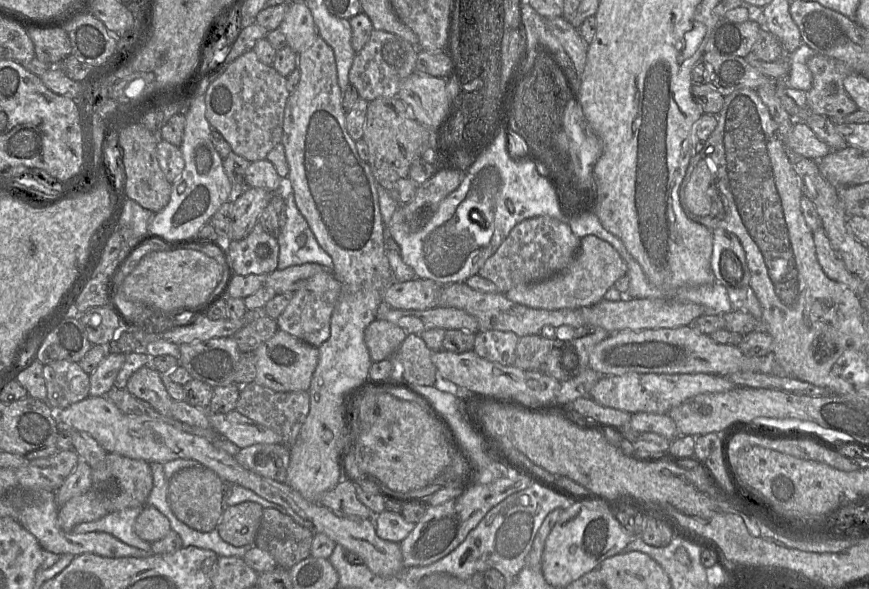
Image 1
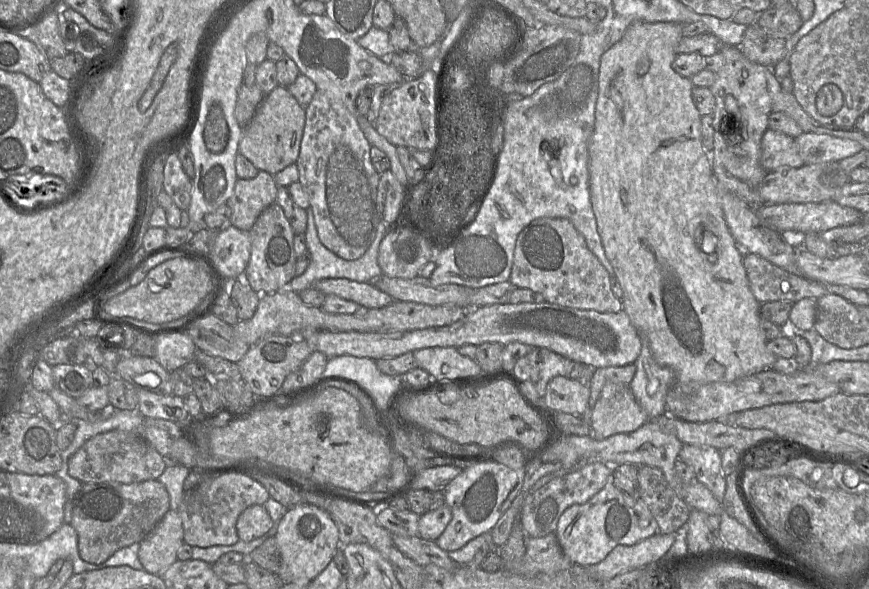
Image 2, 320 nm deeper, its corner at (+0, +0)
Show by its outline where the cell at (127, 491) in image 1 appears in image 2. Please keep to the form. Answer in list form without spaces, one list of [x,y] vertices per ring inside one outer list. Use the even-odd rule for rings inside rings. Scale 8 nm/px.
[[[158,479],[130,484],[82,483],[72,502],[70,523],[77,532],[80,557],[92,564],[104,563],[119,549],[140,543],[169,509],[169,494]]]

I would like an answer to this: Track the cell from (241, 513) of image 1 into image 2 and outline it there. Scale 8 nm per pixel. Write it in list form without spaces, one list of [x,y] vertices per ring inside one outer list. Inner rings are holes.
[[[251,505],[238,517],[236,529],[239,539],[249,542],[266,534],[273,526],[273,520],[264,505]]]

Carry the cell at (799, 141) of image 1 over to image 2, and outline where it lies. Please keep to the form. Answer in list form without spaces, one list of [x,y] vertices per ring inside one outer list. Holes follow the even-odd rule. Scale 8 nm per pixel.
[[[768,128],[761,140],[761,165],[771,172],[780,168],[801,167],[804,160],[794,138]]]

